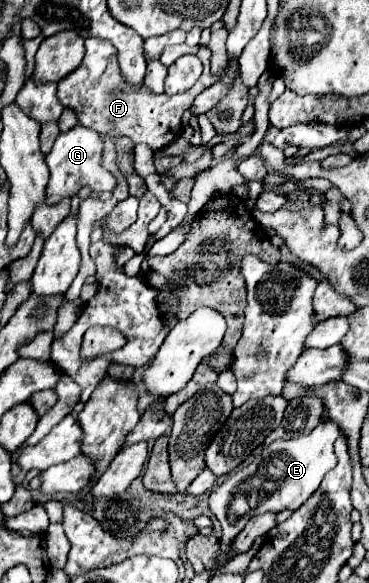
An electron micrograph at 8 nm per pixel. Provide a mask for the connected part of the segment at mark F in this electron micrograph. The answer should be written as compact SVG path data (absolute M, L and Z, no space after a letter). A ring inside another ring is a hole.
M86 38L86 56L84 56L84 62L78 70L74 70L70 76L66 76L64 80L58 82L58 100L64 108L70 108L76 112L78 116L78 122L86 128L92 128L96 130L98 134L102 134L106 138L106 144L108 144L108 150L106 150L106 160L104 166L116 176L118 184L110 196L110 200L102 202L100 198L86 198L82 204L80 204L80 218L78 218L78 234L76 234L76 242L78 242L78 250L80 250L80 256L82 256L82 262L80 262L80 274L76 276L76 280L72 282L70 290L66 292L66 298L68 300L76 300L80 296L80 288L84 284L84 280L88 276L96 276L96 264L90 260L90 254L88 254L88 248L90 248L90 232L92 232L92 222L94 220L100 220L104 216L108 216L112 212L112 208L120 202L120 200L126 200L128 198L128 182L126 178L120 174L118 170L118 164L116 164L116 138L120 136L128 136L132 138L136 144L146 144L148 148L152 148L154 152L156 150L162 150L166 148L168 144L172 144L180 134L182 134L182 114L190 108L192 100L206 88L210 88L212 84L216 84L216 80L220 80L224 74L226 74L226 68L218 74L218 76L212 76L210 74L210 58L212 58L212 52L210 48L206 46L186 46L186 44L180 44L180 46L172 46L172 48L166 48L162 52L164 56L164 66L170 66L172 62L176 62L182 54L194 54L202 60L204 64L204 72L202 76L198 78L198 82L188 90L188 92L182 92L182 94L176 94L176 96L168 96L168 94L154 94L150 92L150 88L140 88L140 92L132 92L132 88L128 88L124 84L124 78L120 76L120 66L118 66L118 52L116 48L112 48L112 42L108 40L102 40L102 38Z

